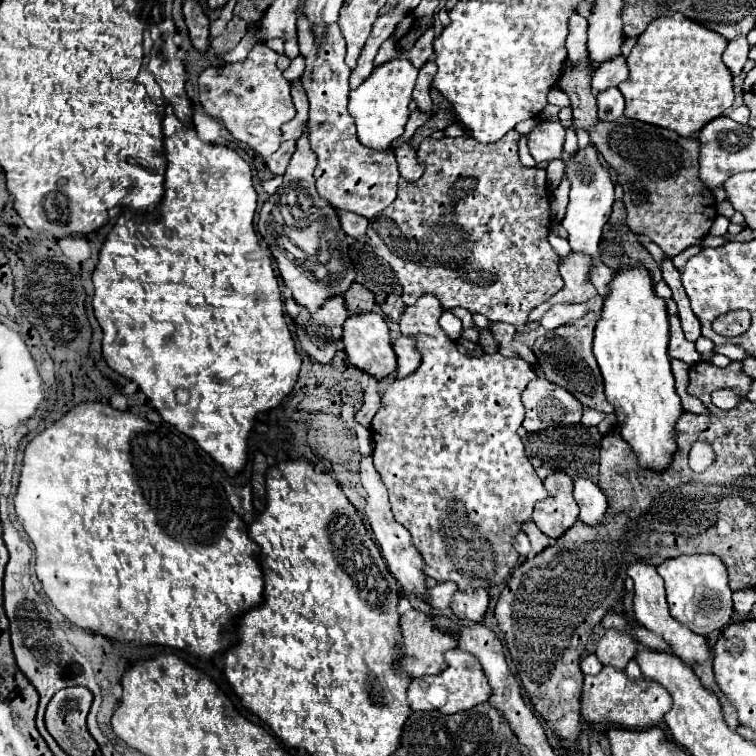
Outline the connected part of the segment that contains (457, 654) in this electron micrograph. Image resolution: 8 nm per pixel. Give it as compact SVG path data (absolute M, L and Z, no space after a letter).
M451 649L445 653L445 661L447 661L447 669L441 671L439 675L431 675L431 677L417 677L411 681L409 685L409 705L413 711L441 711L445 715L453 715L459 711L469 711L479 703L485 703L491 695L491 687L487 683L485 673L481 671L481 663L461 651L461 649Z

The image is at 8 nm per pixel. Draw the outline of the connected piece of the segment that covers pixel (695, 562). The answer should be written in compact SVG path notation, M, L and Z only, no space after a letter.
M681 555L657 565L657 573L665 581L669 613L673 619L689 627L693 633L707 637L713 631L721 631L733 613L731 589L727 581L727 569L715 555Z

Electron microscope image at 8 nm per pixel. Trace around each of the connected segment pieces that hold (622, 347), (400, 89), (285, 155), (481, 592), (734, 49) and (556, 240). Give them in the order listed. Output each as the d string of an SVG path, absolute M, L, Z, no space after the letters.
M633 267L615 275L595 327L593 355L603 375L607 401L617 415L615 429L637 455L639 467L651 471L665 471L673 463L677 451L675 423L683 413L681 399L675 391L667 341L669 315L665 301L655 295L649 273L643 267Z
M393 59L381 67L377 67L367 81L363 81L357 89L349 95L349 113L355 119L357 127L357 139L365 147L387 151L391 149L391 143L403 135L405 123L409 119L409 99L413 93L413 85L418 76L415 69L407 59Z
M285 141L285 143L281 143L281 147L279 147L271 157L267 157L267 163L269 163L271 173L283 175L285 169L287 169L287 165L289 165L289 159L291 159L293 151L295 151L295 141Z
M469 589L469 591L457 591L453 595L451 611L459 617L467 617L475 623L481 623L487 605L489 605L489 595L485 589Z
M737 37L731 39L725 53L723 53L723 63L729 67L729 71L733 75L739 75L745 61L747 61L747 53L749 53L749 43L745 37Z
M551 229L551 231L549 231L549 243L551 243L551 247L557 251L557 255L559 255L559 257L565 257L565 255L571 251L569 241L567 241L567 239L561 239L561 237L559 237L559 233L557 233L555 229Z

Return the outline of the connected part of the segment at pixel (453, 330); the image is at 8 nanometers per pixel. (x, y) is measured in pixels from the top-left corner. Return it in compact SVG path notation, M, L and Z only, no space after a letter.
M445 311L445 313L441 315L441 319L439 319L439 325L441 325L441 329L443 329L447 335L451 335L451 339L453 339L453 341L457 341L457 339L461 337L463 327L461 327L459 317L455 317L453 313Z

